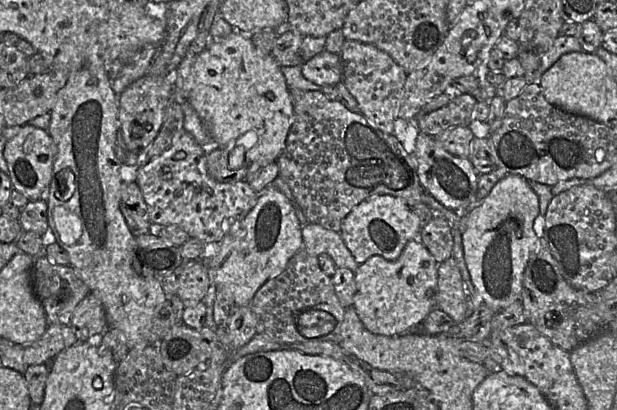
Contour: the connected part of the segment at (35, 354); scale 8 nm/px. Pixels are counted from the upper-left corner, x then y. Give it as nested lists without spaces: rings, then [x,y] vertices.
[[[49,325],[45,333],[35,342],[22,345],[23,360],[27,365],[44,364],[61,351],[78,343],[71,325]]]

